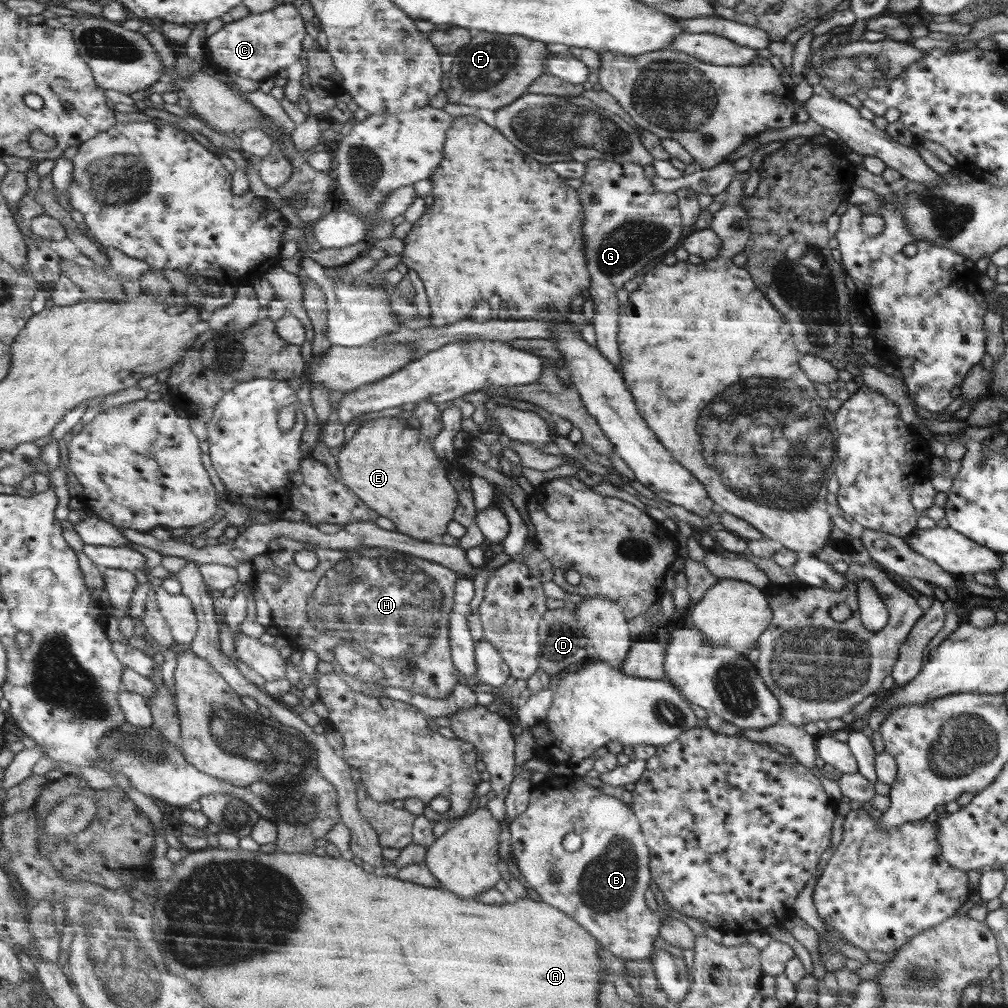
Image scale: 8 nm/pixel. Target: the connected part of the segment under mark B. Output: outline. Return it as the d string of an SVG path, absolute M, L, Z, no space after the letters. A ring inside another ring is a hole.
M578 780L576 790L550 788L542 792L538 784L531 791L532 796L529 797L526 810L515 817L509 826L510 853L516 868L524 876L524 882L538 892L538 896L546 904L554 905L574 917L574 920L578 920L578 923L614 956L628 960L650 958L652 944L657 942L658 930L662 922L668 918L668 912L664 912L661 907L652 912L646 906L644 890L650 882L648 862L652 861L649 846L644 842L645 834L640 834L640 830L624 830L630 824L632 828L638 828L636 820L630 820L630 808L622 804L618 798L610 798L582 780ZM571 832L580 835L583 841L581 848L575 852L569 852L562 847L562 839ZM550 876L558 878L555 884L550 883Z

